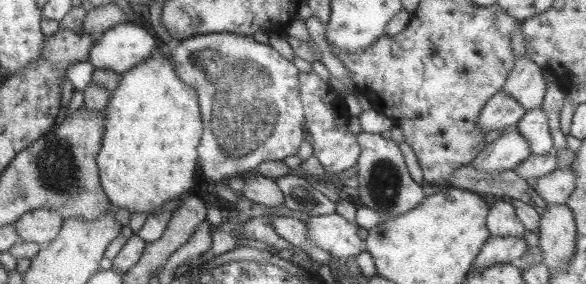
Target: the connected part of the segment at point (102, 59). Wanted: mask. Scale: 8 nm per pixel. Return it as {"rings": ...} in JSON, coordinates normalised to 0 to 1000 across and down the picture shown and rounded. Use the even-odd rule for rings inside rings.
{"rings":[[[201,85],[169,123],[147,225],[208,261],[259,204],[270,158],[273,141],[237,85]]]}

